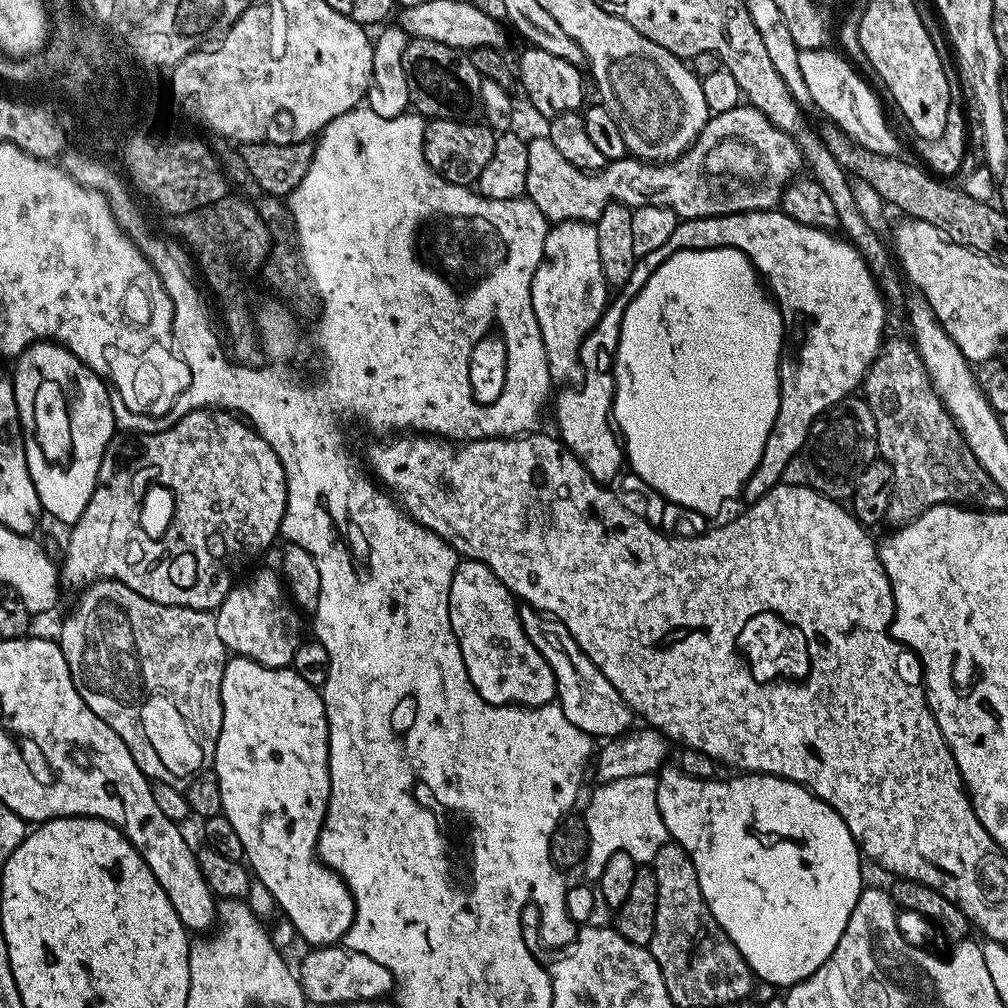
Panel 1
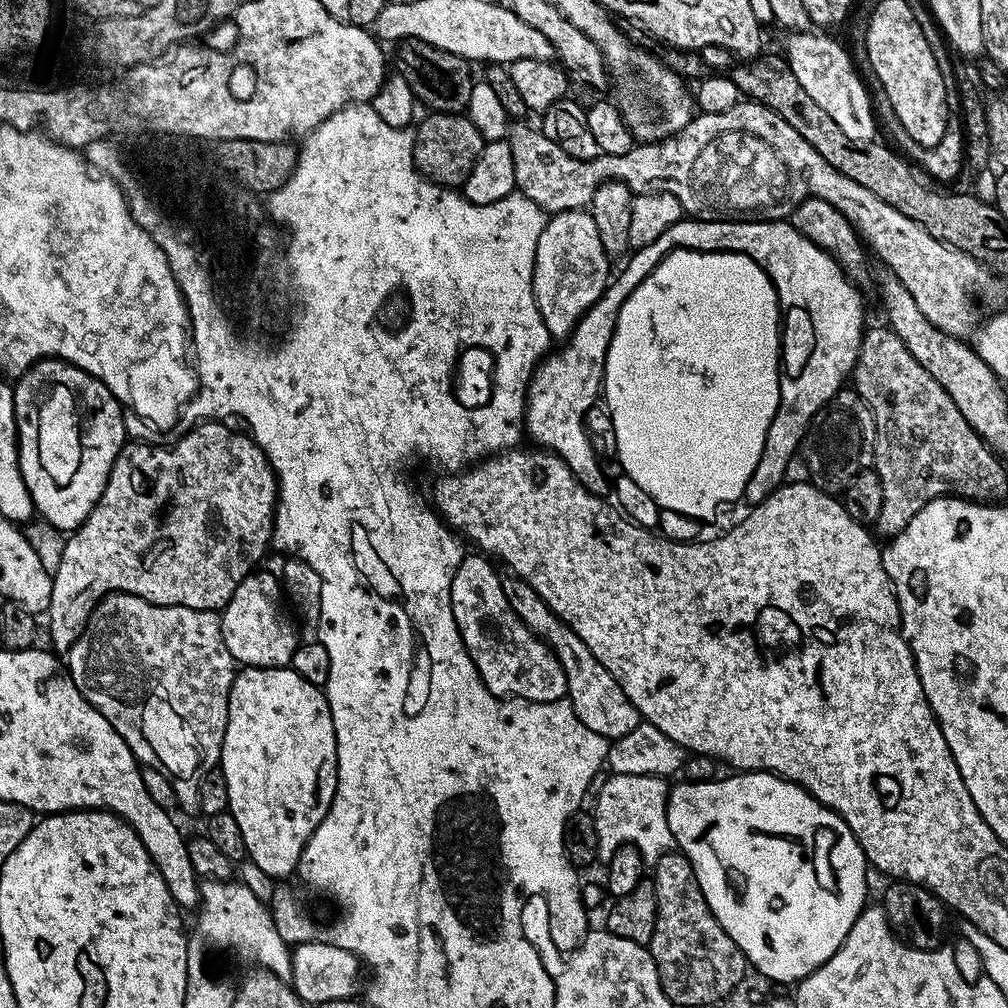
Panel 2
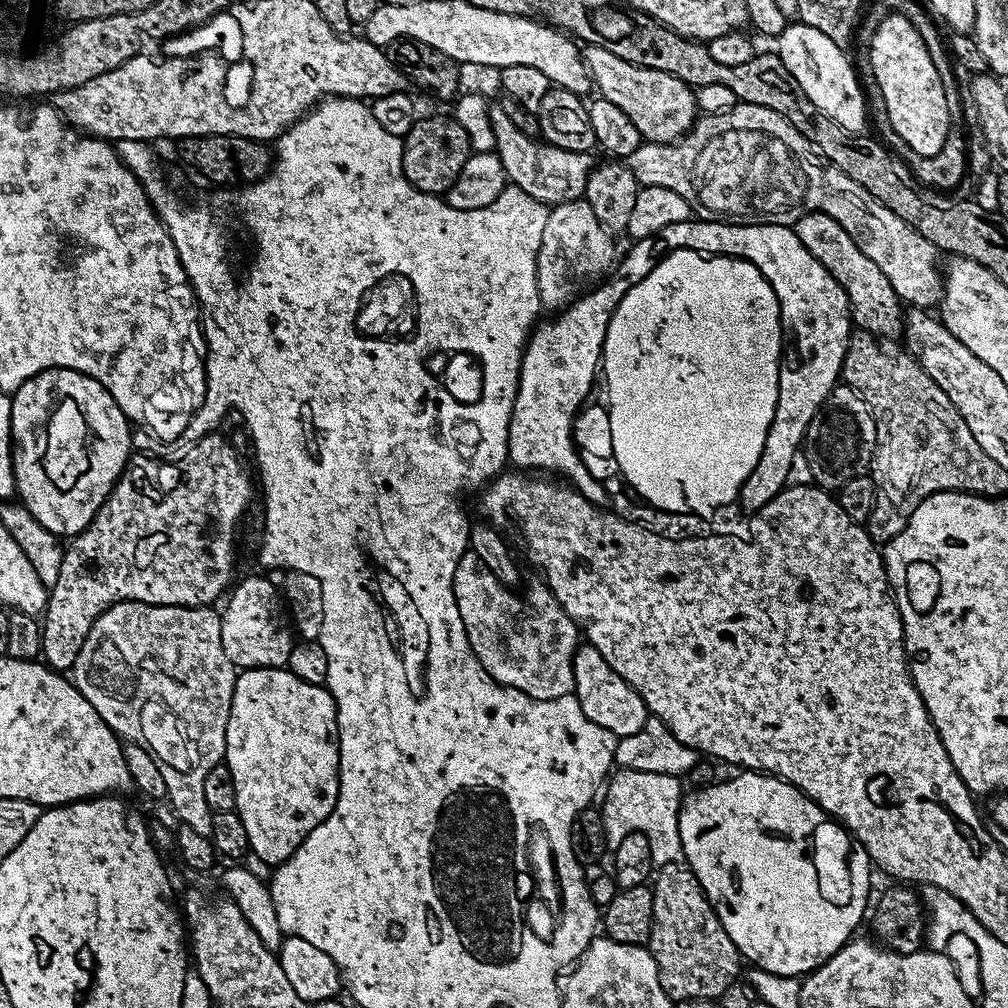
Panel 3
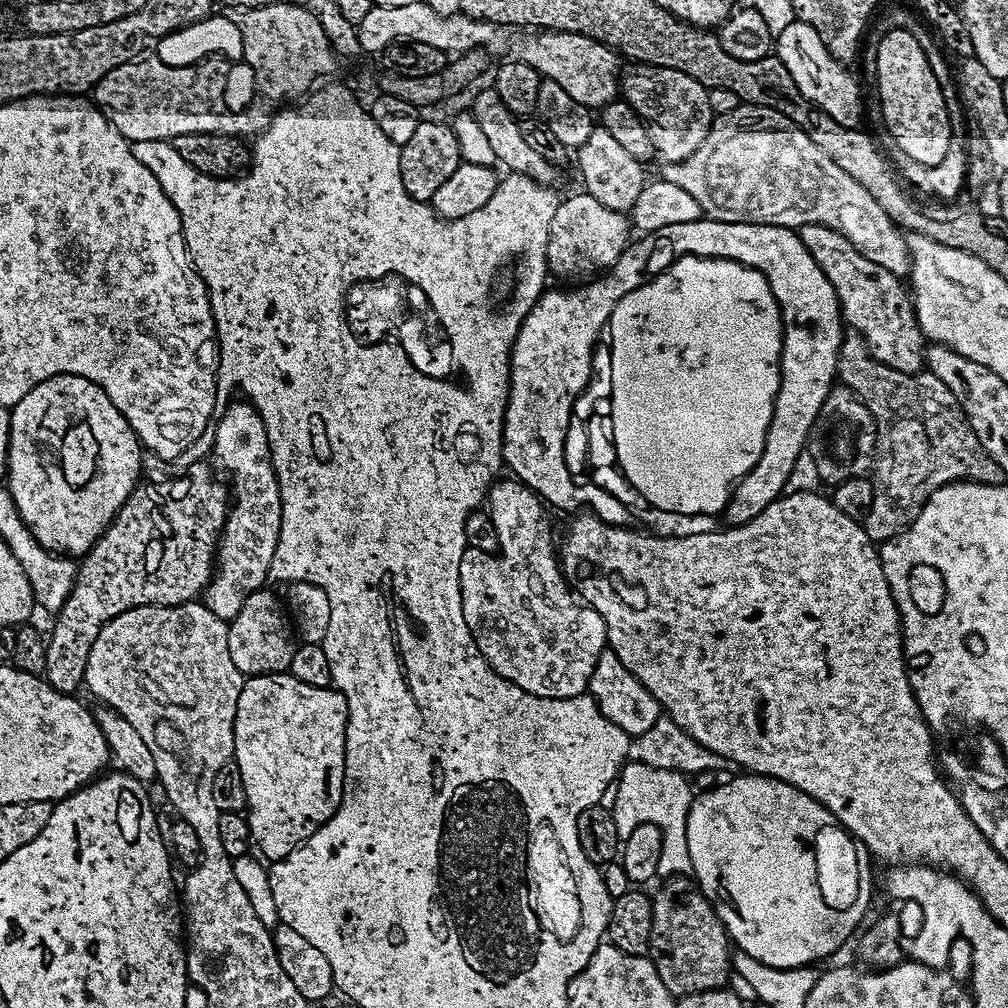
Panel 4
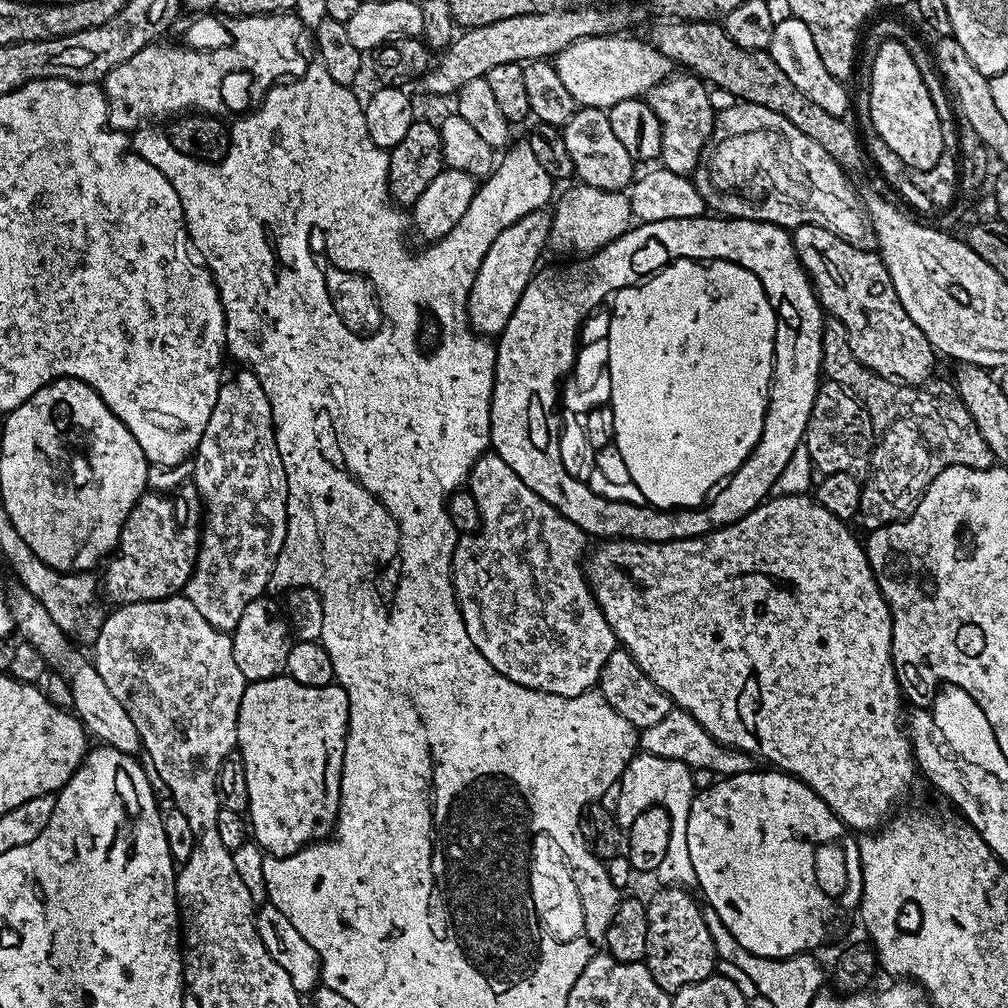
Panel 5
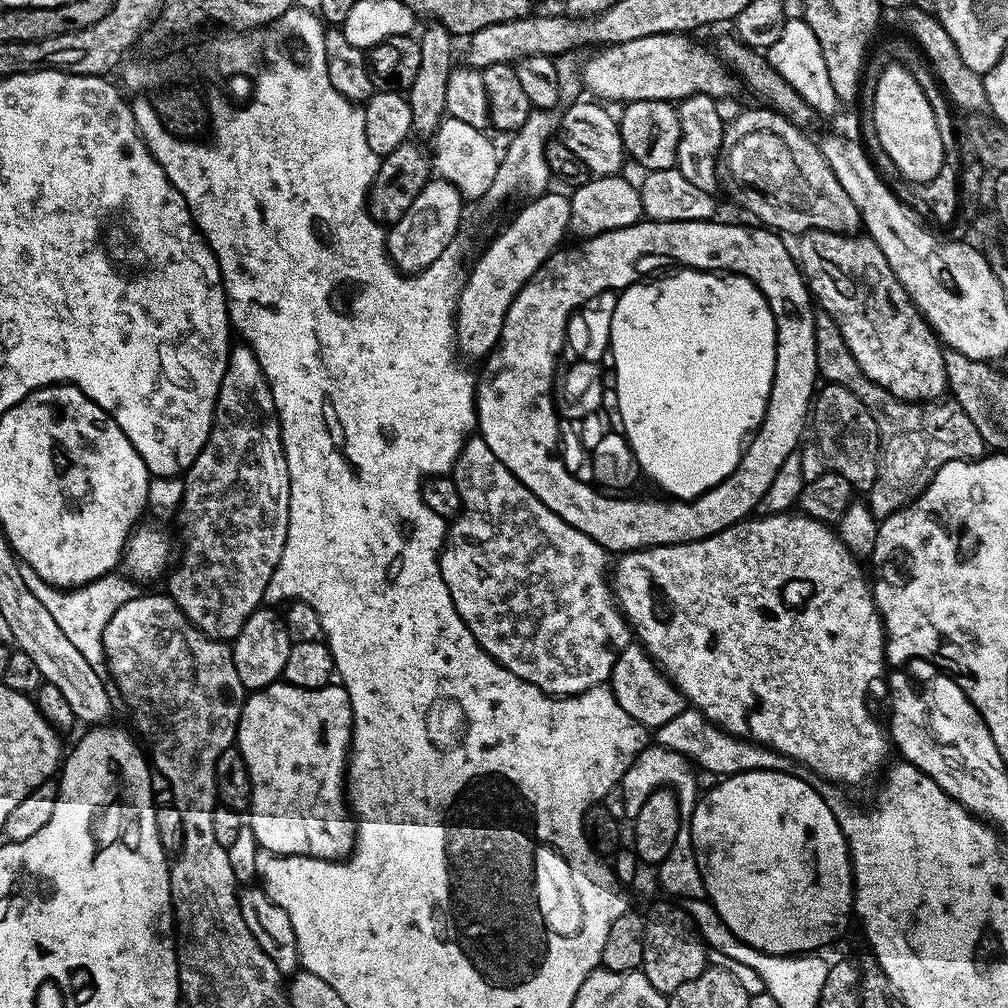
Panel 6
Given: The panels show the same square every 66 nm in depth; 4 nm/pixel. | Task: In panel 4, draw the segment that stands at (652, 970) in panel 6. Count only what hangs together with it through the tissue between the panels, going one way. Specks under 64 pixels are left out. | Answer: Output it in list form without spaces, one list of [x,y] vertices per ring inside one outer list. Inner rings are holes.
[[[683,875],[673,877],[657,890],[656,896],[654,892],[652,900],[650,959],[656,965],[658,978],[676,998],[723,988],[729,983],[728,972],[730,976],[730,937],[699,887]]]

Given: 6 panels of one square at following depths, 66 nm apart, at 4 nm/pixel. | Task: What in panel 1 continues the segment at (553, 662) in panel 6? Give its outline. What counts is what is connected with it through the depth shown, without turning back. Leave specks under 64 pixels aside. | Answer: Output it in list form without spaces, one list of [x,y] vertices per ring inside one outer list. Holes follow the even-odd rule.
[[[467,558],[457,563],[454,578],[450,582],[448,609],[450,626],[460,647],[462,662],[466,662],[466,674],[470,674],[470,682],[482,699],[491,704],[515,704],[529,708],[551,704],[556,700],[554,670],[550,670],[546,658],[542,658],[542,654],[534,650],[534,642],[526,638],[520,625],[518,604],[512,593],[505,584],[498,582],[498,578],[485,564]]]

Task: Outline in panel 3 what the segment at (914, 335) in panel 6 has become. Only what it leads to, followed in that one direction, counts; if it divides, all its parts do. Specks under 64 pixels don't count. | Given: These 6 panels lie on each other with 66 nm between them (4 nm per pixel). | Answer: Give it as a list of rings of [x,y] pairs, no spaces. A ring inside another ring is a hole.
[[[821,212],[806,213],[803,218],[796,221],[794,230],[802,246],[806,246],[806,250],[810,250],[810,254],[814,254],[814,258],[818,258],[822,266],[826,266],[828,273],[848,295],[853,325],[865,328],[877,338],[899,337],[905,313],[901,298],[894,286],[890,286],[890,278],[886,278],[886,274],[882,274],[882,270],[878,270],[878,266],[870,262],[870,258],[866,258],[862,250],[858,250],[858,242],[854,242],[854,238],[850,238],[850,234],[846,234],[846,230],[842,230],[842,226],[838,226],[838,222],[830,218],[830,214]]]

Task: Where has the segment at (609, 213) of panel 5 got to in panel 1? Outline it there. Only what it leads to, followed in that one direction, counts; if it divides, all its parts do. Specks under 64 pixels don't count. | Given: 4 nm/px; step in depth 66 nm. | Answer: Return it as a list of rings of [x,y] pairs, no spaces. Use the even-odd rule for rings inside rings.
[[[562,220],[553,223],[546,234],[544,253],[532,279],[532,305],[538,330],[542,330],[542,346],[546,346],[548,369],[553,381],[564,382],[567,376],[577,375],[580,347],[589,332],[596,327],[608,307],[610,289],[602,274],[602,258],[598,258],[598,234],[595,223],[587,220]]]

